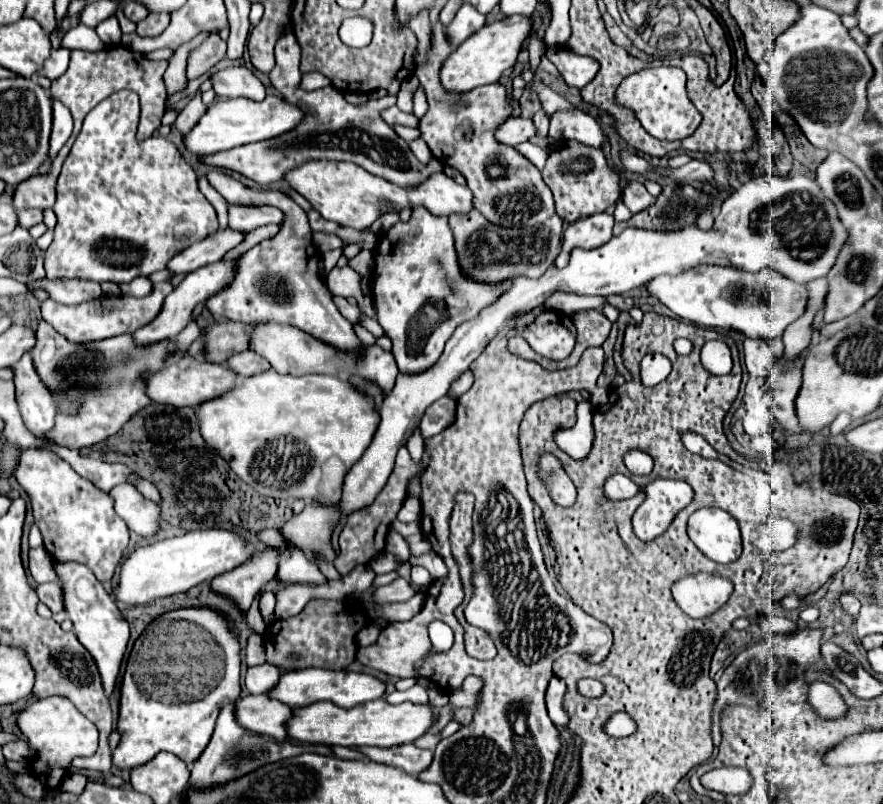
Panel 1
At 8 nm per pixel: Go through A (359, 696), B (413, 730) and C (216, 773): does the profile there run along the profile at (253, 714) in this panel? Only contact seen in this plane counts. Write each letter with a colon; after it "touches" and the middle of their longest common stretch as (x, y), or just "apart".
A: touches (280, 700)
B: touches (289, 722)
C: touches (254, 731)

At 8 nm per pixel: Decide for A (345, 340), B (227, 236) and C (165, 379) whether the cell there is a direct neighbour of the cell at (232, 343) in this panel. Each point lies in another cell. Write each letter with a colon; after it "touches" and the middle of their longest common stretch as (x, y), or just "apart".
A: touches (238, 321)
B: apart
C: touches (213, 362)

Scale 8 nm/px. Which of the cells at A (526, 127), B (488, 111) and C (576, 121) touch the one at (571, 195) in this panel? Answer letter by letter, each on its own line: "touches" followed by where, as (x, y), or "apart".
A: apart
B: touches (550, 190)
C: touches (574, 141)

